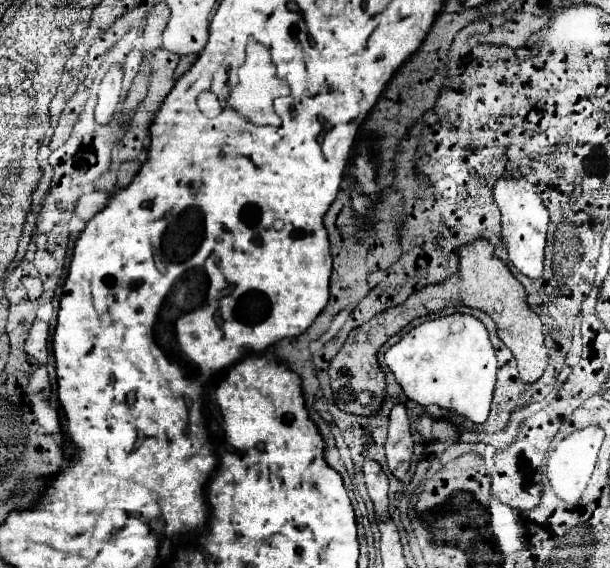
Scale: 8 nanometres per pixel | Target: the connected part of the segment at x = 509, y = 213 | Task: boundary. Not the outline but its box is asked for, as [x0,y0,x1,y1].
[494,174,548,278]

